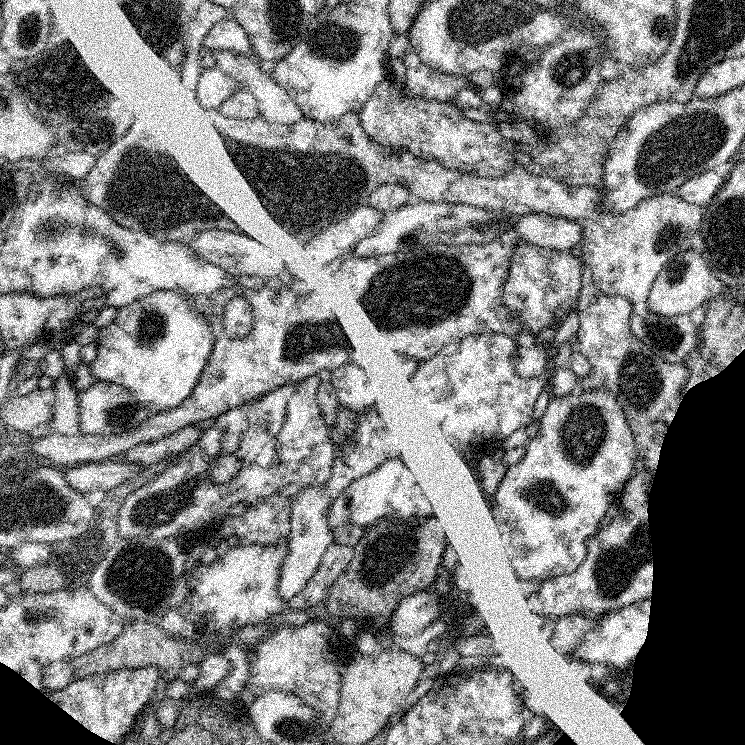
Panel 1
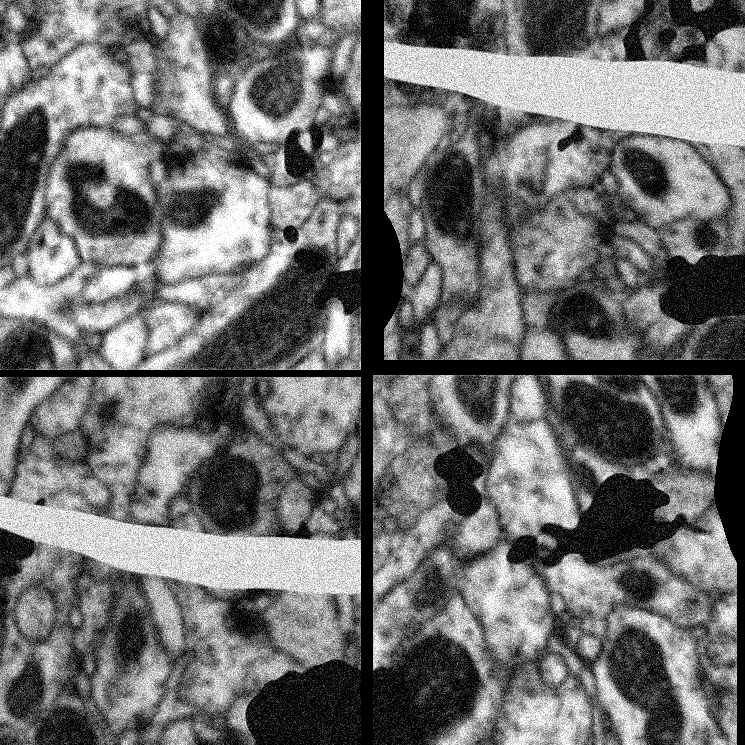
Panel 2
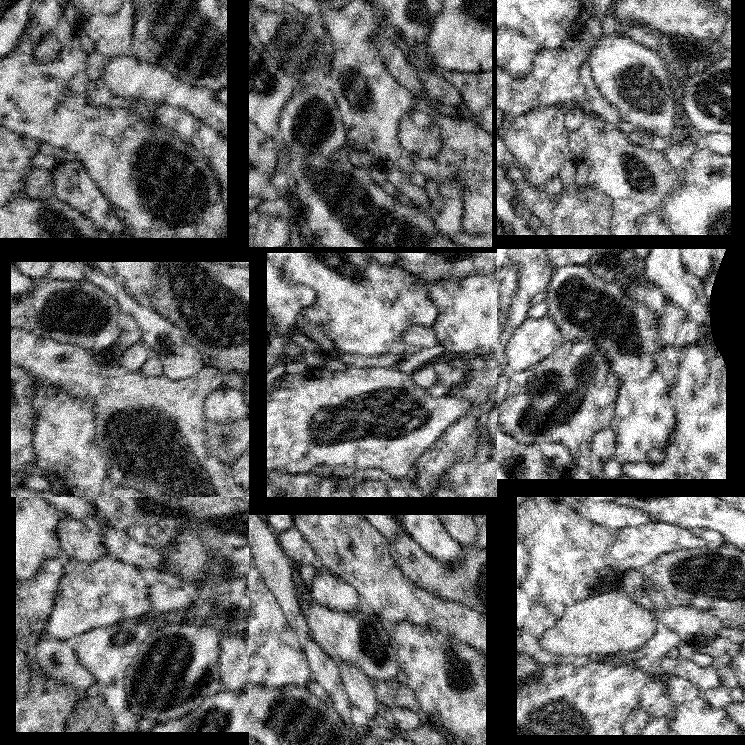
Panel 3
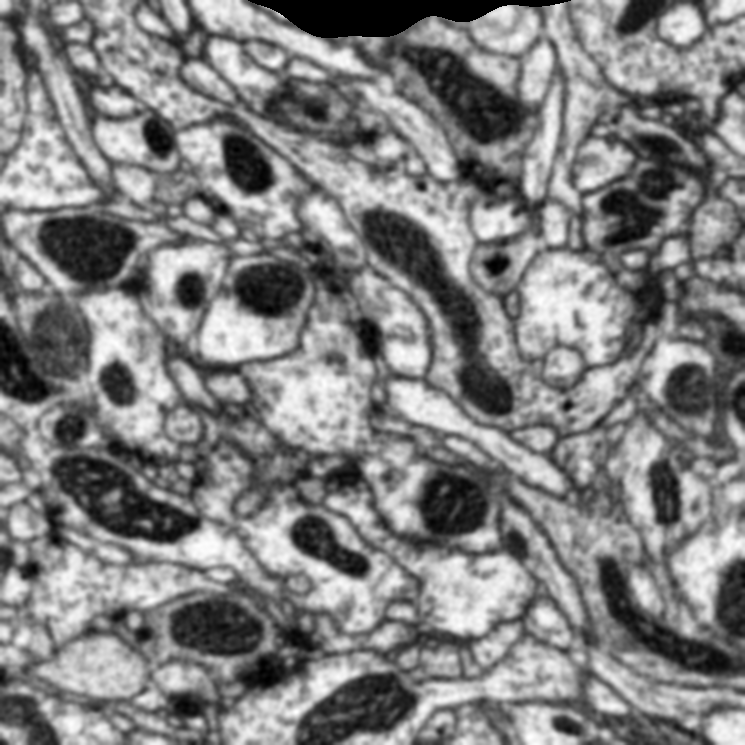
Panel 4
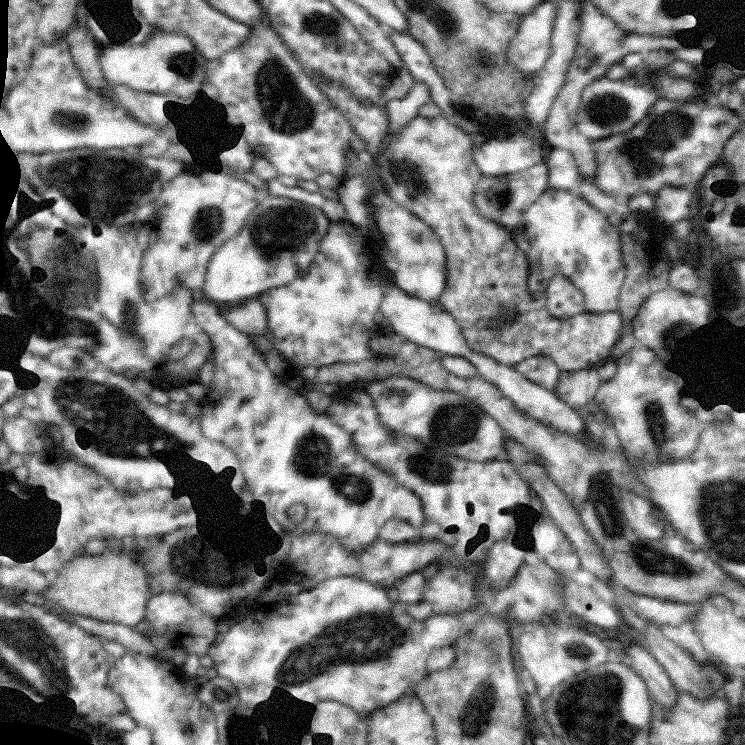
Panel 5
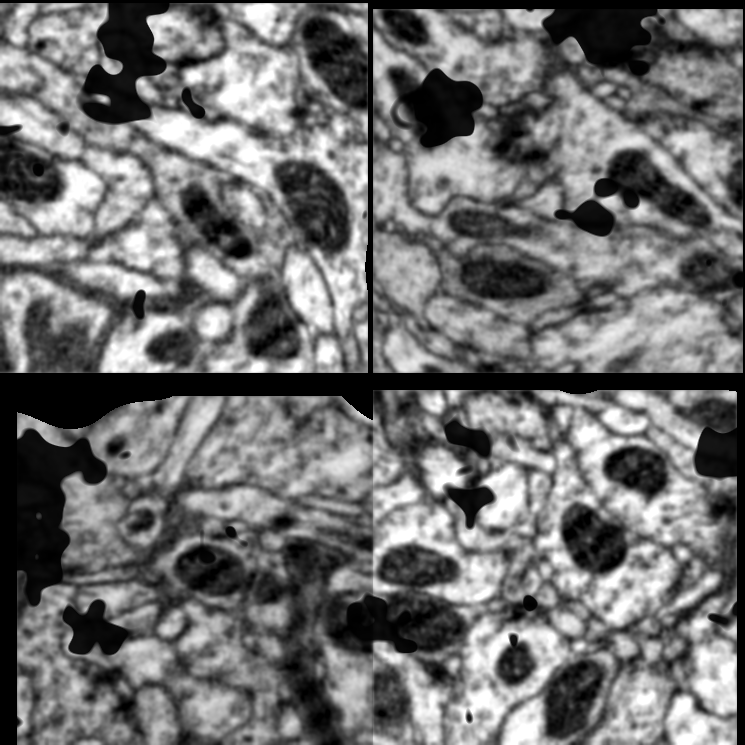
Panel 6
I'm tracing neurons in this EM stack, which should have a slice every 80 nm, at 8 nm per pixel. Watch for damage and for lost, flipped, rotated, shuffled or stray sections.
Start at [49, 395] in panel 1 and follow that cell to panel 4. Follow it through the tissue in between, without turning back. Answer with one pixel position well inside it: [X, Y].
[139, 183]

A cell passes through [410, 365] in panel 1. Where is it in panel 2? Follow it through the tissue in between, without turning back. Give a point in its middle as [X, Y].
[55, 416]

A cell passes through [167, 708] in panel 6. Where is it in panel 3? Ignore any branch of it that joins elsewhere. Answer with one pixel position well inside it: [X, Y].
[511, 49]

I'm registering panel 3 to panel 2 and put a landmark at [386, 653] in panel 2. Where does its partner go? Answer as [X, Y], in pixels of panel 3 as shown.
[189, 143]

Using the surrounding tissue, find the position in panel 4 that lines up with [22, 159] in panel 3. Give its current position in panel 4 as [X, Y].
[294, 474]

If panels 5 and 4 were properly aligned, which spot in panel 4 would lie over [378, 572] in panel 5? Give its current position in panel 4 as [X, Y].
[381, 642]

